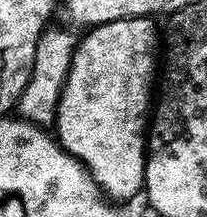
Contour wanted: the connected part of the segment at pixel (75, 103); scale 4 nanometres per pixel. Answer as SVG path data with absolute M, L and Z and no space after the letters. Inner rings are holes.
M137 18L109 21L108 24L101 24L99 27L92 27L86 32L84 39L80 38L75 44L75 52L71 58L71 68L67 74L67 80L63 82L63 92L59 94L59 104L55 110L55 122L53 124L54 134L59 144L68 151L75 159L80 159L83 166L93 177L99 190L112 201L118 199L131 199L135 194L143 191L143 171L147 168L147 136L149 134L149 112L153 107L153 84L157 79L157 47L155 42L160 42L161 35L155 32L154 18Z

